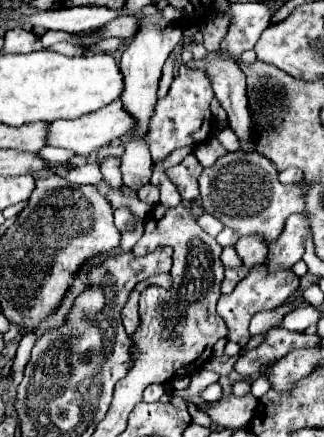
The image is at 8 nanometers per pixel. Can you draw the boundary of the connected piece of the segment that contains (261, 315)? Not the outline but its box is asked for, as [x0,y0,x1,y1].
[249,298,303,335]

